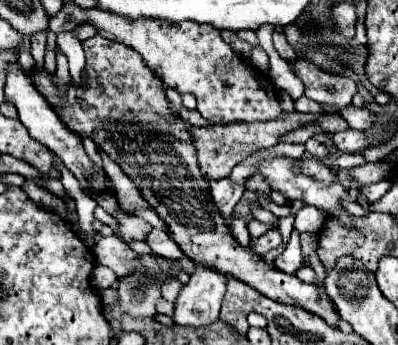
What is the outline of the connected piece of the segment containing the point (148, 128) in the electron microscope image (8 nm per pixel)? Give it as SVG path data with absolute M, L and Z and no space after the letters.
M94 35L86 41L82 41L82 47L86 51L88 83L86 83L86 87L78 87L80 93L76 93L76 87L70 85L66 91L66 97L60 97L60 93L56 93L56 89L54 89L54 85L56 85L54 75L48 75L44 69L42 71L36 69L30 75L36 89L50 101L50 105L70 125L70 129L76 131L80 137L84 137L84 135L92 137L100 149L106 149L106 153L110 153L110 157L114 157L114 161L118 161L118 165L122 165L122 169L126 169L126 175L130 175L134 185L138 185L138 189L142 189L142 195L146 197L150 207L170 227L170 237L178 243L178 247L194 263L214 265L214 269L218 269L226 275L230 273L232 277L248 283L256 291L264 293L266 297L270 297L278 303L284 303L284 305L296 305L296 307L308 309L310 313L324 319L330 327L338 327L340 315L338 315L332 299L322 289L300 281L296 275L286 275L274 267L264 265L264 261L260 257L254 257L250 253L250 249L244 249L238 245L238 241L230 235L226 221L222 221L222 215L218 213L218 209L214 209L214 205L208 205L210 187L204 183L202 173L198 169L198 161L194 157L194 147L190 145L190 137L186 137L186 125L174 117L174 113L168 107L168 101L164 97L164 83L148 69L148 65L142 61L142 55L136 53L134 49L130 49L118 41L110 41L102 35Z

